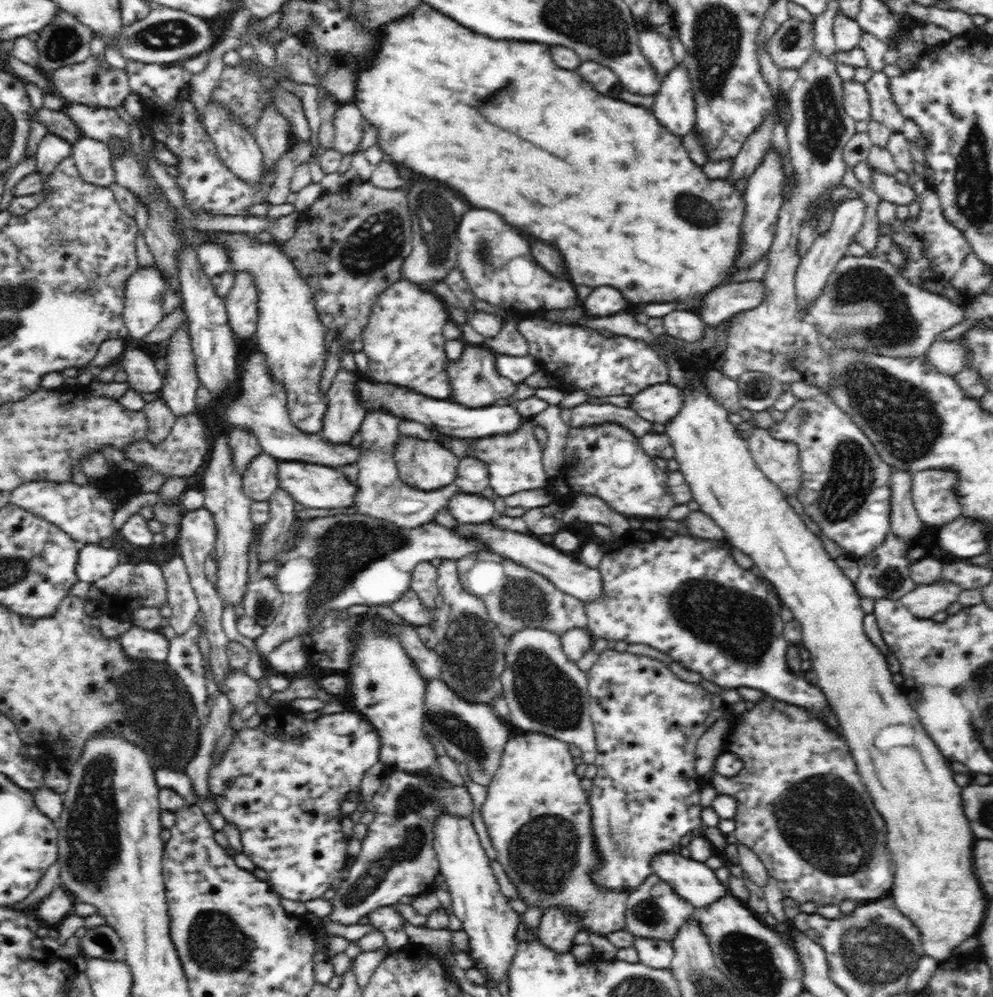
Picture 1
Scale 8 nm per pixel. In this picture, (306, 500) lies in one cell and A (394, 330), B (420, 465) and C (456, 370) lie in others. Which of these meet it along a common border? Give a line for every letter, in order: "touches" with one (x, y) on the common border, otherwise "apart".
A: apart
B: apart
C: apart

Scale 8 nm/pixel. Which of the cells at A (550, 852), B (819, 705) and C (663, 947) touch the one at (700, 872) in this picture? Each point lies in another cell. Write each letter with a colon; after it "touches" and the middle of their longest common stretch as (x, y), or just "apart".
A: apart
B: apart
C: apart

